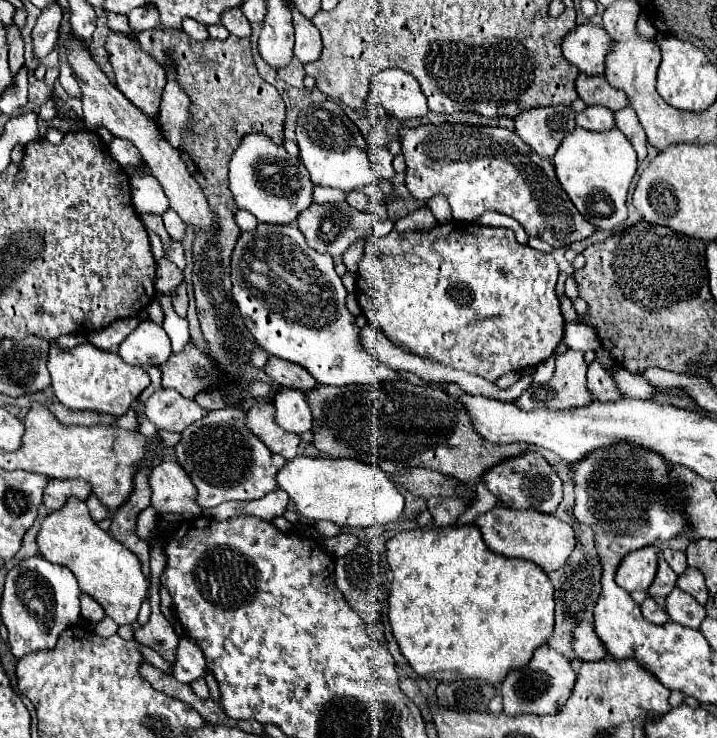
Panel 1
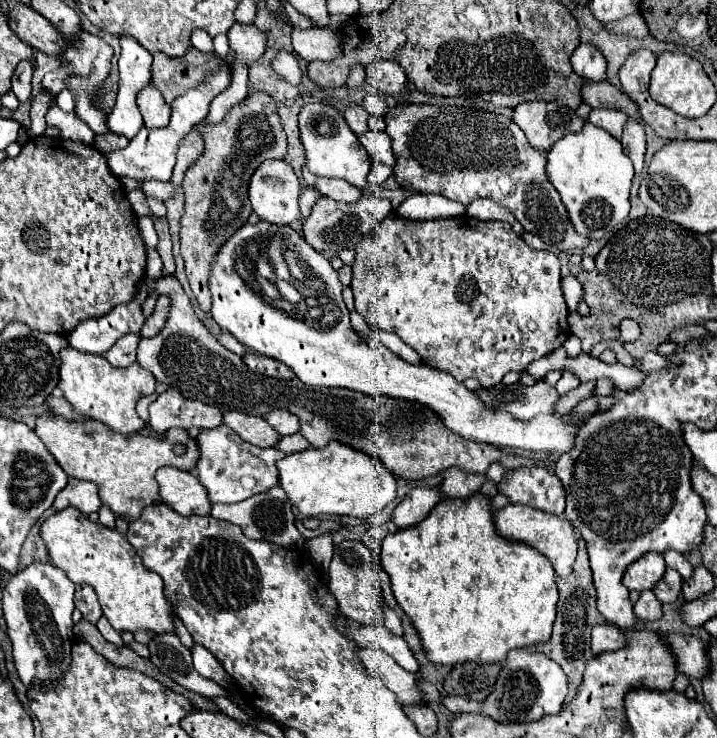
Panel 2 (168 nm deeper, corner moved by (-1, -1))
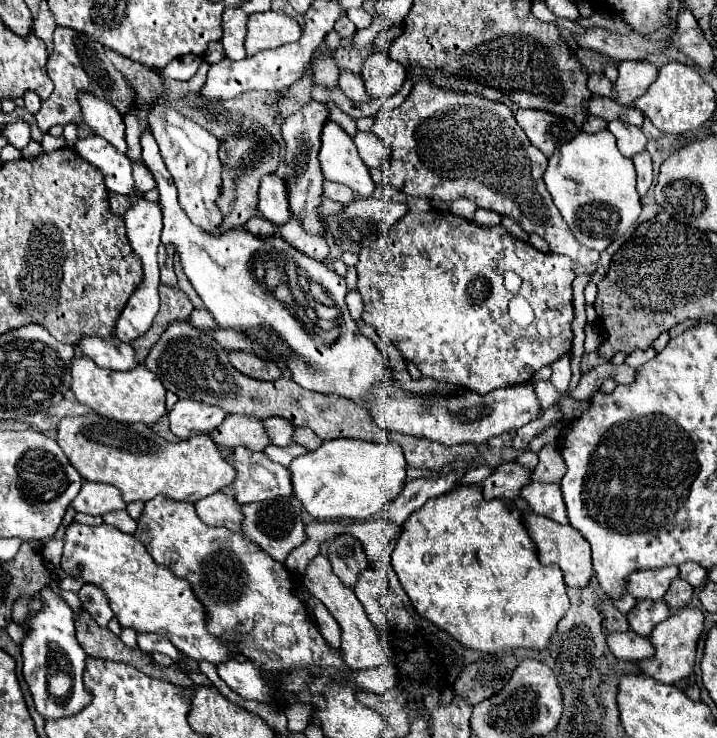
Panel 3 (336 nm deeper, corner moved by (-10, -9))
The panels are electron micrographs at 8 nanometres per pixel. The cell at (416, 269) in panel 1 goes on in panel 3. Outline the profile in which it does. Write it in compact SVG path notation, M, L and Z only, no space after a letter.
M427 211L427 213L407 213L401 221L397 221L387 233L383 233L371 247L365 247L359 253L359 263L355 265L359 283L357 291L363 297L365 311L363 311L363 321L375 327L375 331L389 343L393 343L401 355L415 363L423 377L431 377L435 381L445 381L449 385L457 385L463 389L475 389L475 393L489 393L499 387L507 385L519 385L527 383L535 371L539 371L545 365L555 363L563 355L571 351L573 343L573 331L571 331L571 321L573 321L573 303L571 303L571 283L575 279L573 273L573 261L563 255L555 253L541 253L529 243L513 237L503 225L495 227L483 227L473 221L467 221L463 217L457 217L449 211Z

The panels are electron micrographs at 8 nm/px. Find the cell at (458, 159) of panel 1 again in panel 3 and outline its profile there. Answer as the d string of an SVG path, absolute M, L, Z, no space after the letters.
M427 79L419 81L409 97L395 109L381 109L375 123L375 135L391 147L391 159L385 163L387 183L411 197L427 197L441 201L455 201L461 197L473 199L479 207L497 211L499 215L511 217L527 233L537 233L543 237L553 253L569 255L573 263L593 265L599 261L599 253L579 245L571 229L559 217L551 195L543 185L543 169L547 169L547 157L531 145L515 115L503 103L495 103L477 95L461 95L433 87Z

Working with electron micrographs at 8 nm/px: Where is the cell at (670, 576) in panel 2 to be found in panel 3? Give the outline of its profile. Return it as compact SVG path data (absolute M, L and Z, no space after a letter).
M677 577L677 579L673 579L669 591L665 593L665 603L671 609L681 609L689 603L691 595L693 595L693 587L687 581L683 581L681 577Z

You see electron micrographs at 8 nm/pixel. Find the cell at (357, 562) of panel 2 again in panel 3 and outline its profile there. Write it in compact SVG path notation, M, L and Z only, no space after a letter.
M337 535L329 543L329 561L343 585L355 589L361 573L369 567L363 545L351 535Z

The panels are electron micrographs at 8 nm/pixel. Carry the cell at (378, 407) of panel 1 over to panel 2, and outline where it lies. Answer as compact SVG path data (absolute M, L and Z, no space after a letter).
M162 277L162 279L154 281L154 285L150 289L156 289L158 293L170 297L170 311L168 311L164 329L156 337L140 339L140 345L138 345L138 363L144 369L148 369L150 373L154 373L156 381L162 381L162 383L157 383L156 393L164 393L166 385L170 385L172 389L180 391L186 399L196 399L206 405L214 405L214 407L222 409L224 413L242 411L248 415L264 417L272 409L288 409L290 413L294 413L300 419L300 433L308 439L308 443L312 447L324 447L328 441L336 439L358 451L376 455L378 459L382 459L386 469L390 469L390 473L394 473L398 477L406 477L406 479L424 479L424 477L436 475L440 471L446 471L450 467L458 467L458 469L464 469L470 473L486 473L490 463L494 463L494 461L500 461L506 469L518 469L524 465L536 464L534 460L522 457L522 455L506 453L492 445L476 443L476 441L464 439L456 433L450 433L450 429L446 429L442 425L442 421L438 421L434 417L434 413L426 413L426 409L422 409L422 405L410 405L408 401L394 401L390 397L366 397L364 393L354 393L350 389L312 389L312 387L302 385L298 379L288 379L288 381L270 379L270 377L262 377L258 373L246 371L244 361L238 355L234 355L232 351L224 349L210 335L210 331L200 323L200 319L196 317L196 313L192 309L188 295L184 293L184 289L176 277Z

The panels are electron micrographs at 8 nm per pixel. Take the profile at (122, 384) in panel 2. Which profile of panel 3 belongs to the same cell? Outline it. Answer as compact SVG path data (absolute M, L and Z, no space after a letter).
M73 357L71 363L73 383L71 391L75 393L77 401L91 407L95 413L115 419L119 423L145 423L147 427L155 425L165 413L165 389L163 383L143 365L131 371L109 371L97 367L89 357Z

